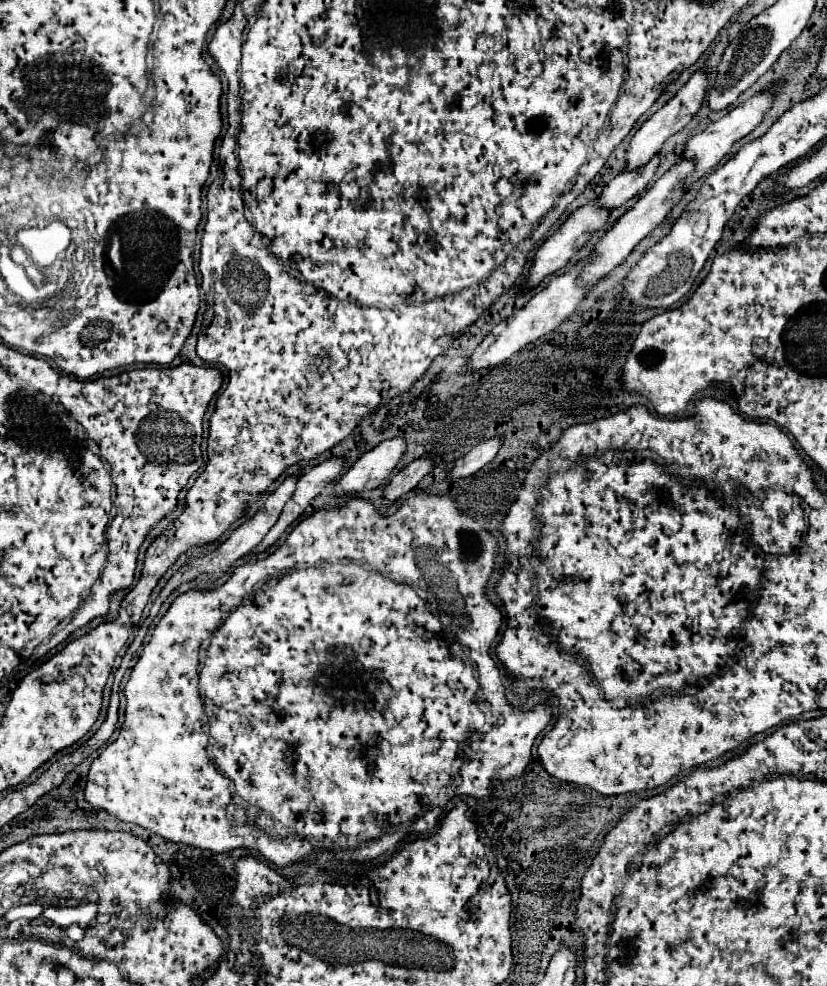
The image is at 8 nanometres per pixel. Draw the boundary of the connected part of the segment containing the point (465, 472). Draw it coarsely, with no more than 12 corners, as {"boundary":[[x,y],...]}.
{"boundary":[[500,438],[478,444],[454,464],[450,480],[476,474],[494,460]]}

